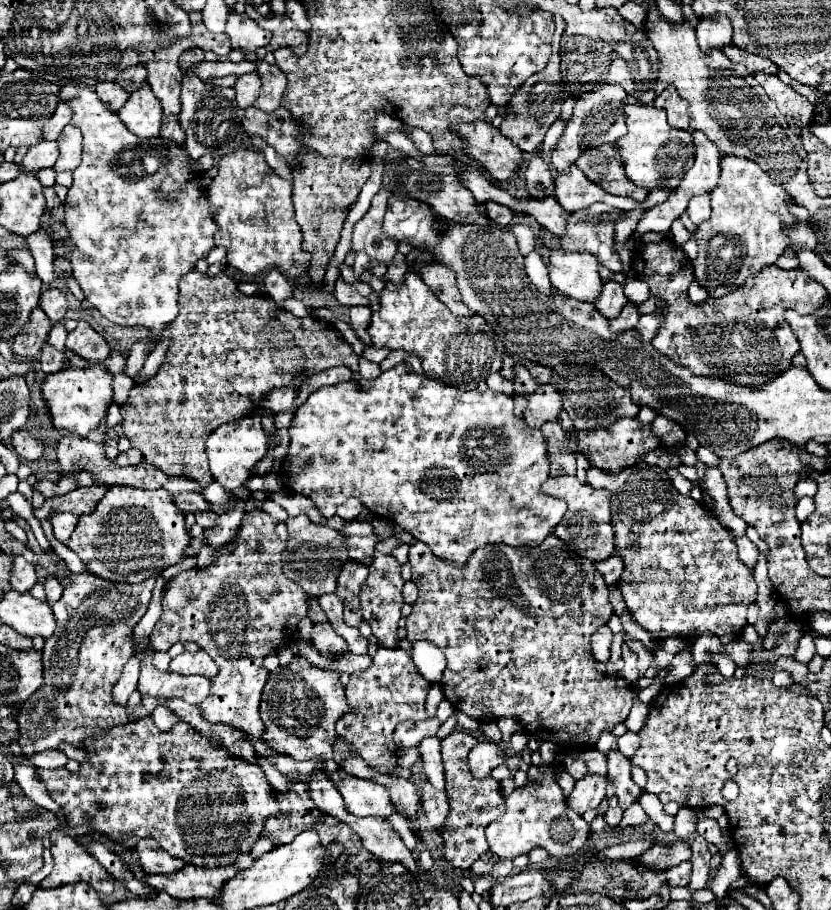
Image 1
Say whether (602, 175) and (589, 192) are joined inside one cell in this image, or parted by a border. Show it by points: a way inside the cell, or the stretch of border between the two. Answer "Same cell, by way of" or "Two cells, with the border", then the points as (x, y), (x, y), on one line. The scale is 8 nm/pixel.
Two cells, with the border (575, 166), (582, 170), (594, 184), (601, 186), (602, 190), (605, 190), (608, 194), (632, 197), (635, 201), (642, 202)

